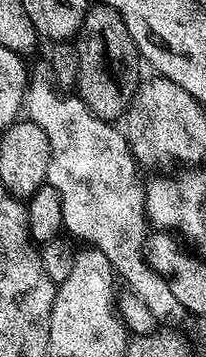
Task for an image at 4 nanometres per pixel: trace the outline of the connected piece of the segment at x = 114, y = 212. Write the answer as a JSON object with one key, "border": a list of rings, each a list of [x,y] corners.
{"border":[[[30,77],[25,92],[25,106],[27,107],[28,121],[39,124],[39,128],[43,128],[47,132],[47,140],[51,144],[51,160],[47,164],[47,182],[59,192],[59,200],[63,204],[64,229],[70,230],[74,234],[72,237],[78,243],[80,243],[79,241],[85,242],[81,244],[103,252],[103,256],[107,256],[107,260],[111,264],[114,275],[120,281],[122,278],[129,285],[126,287],[139,300],[145,301],[154,315],[178,313],[179,307],[175,300],[175,292],[171,292],[168,278],[159,276],[145,260],[143,249],[147,233],[146,183],[141,182],[140,172],[142,173],[142,171],[129,148],[129,142],[125,139],[124,133],[114,123],[105,122],[90,112],[80,96],[66,96],[55,88],[54,83],[48,77],[45,78]]]}

